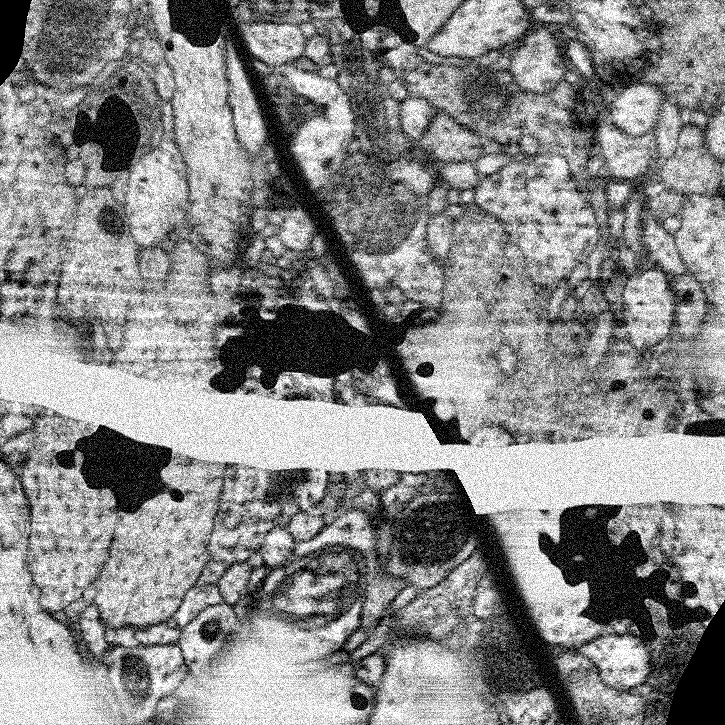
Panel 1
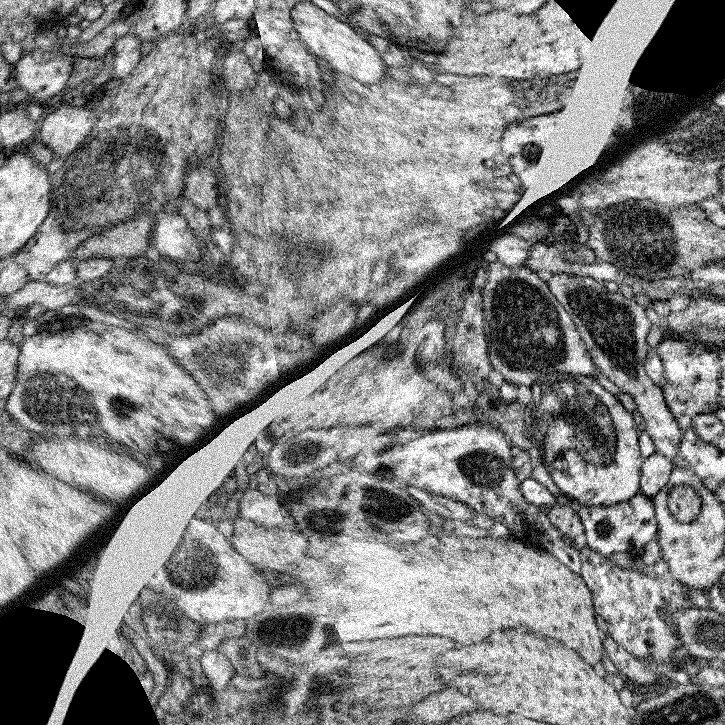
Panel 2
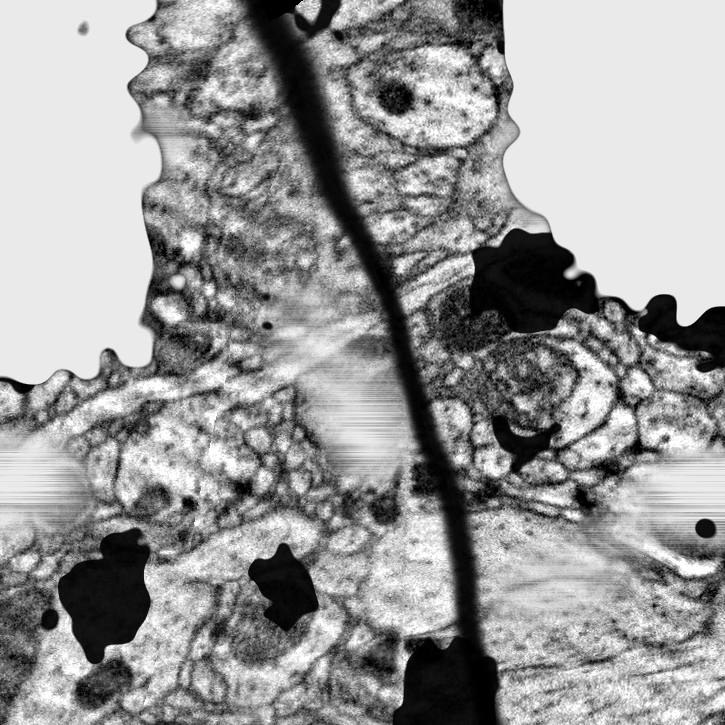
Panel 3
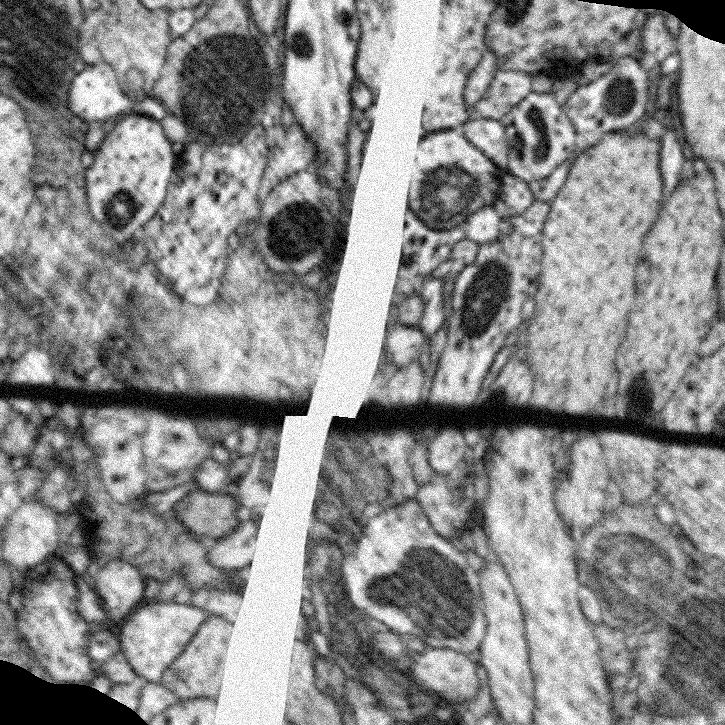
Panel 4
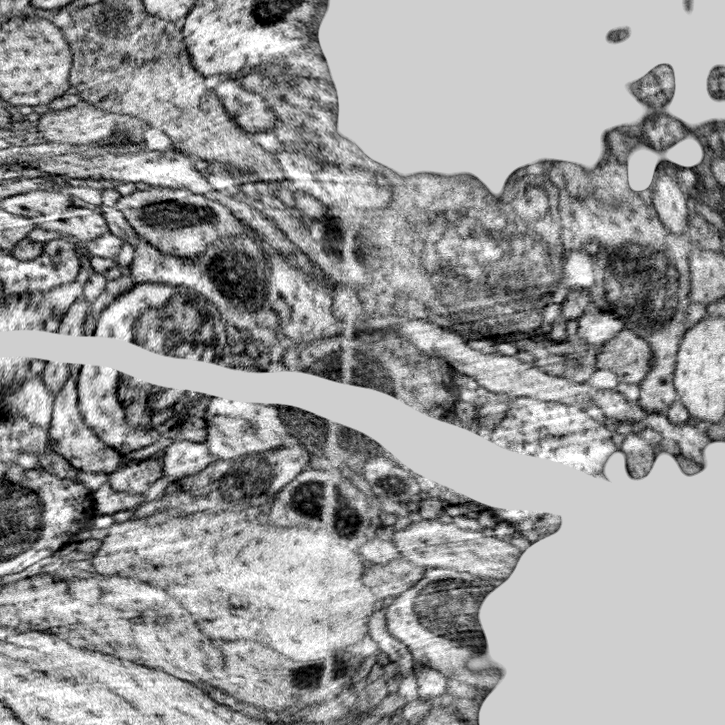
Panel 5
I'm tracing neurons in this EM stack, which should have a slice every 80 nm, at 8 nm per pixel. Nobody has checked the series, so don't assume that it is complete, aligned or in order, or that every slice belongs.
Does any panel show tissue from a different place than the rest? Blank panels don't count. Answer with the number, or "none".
none

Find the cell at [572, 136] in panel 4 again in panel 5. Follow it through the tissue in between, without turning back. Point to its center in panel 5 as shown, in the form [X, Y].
[66, 433]

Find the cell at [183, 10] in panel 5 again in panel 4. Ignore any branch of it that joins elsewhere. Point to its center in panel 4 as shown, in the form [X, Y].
[95, 92]

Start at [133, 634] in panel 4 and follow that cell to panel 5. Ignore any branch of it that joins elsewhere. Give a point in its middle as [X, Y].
[708, 374]

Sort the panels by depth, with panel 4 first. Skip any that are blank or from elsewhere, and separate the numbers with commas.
4, 1, 2, 3, 5

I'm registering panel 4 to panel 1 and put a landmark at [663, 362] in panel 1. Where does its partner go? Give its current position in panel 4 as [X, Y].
[19, 325]

